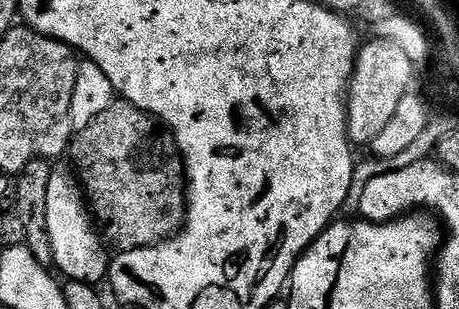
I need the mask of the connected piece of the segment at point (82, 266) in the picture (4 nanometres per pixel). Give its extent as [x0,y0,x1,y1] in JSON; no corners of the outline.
[49,167,109,285]

